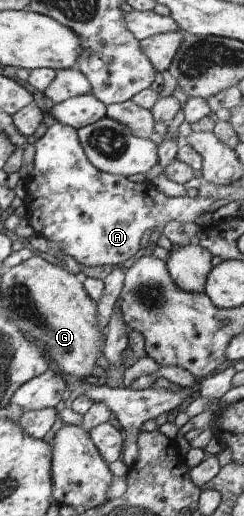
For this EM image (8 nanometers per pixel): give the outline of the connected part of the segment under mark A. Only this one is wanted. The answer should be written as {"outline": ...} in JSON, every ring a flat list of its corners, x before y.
{"outline":[[56,122,52,127,50,127,43,137,34,143,34,146,35,156,34,168,30,175,31,183,29,183,28,191,23,197,26,207,26,217,30,225,33,227,36,235,45,237,47,240,53,240,54,242,57,242,60,245,60,250,63,250,63,253,71,255,71,257,74,257,76,261,83,266,117,266,117,263,121,263,121,261,127,261,127,259,131,259,131,257,137,253,137,249,139,249,139,245,141,245,141,239,145,237,145,233,147,233,147,231,157,228,159,224,165,225,170,221,194,222,199,216,207,217,209,215,208,209,215,201,212,197,204,198,199,194,197,194,197,196,194,198,187,195,179,198,170,198,163,195,163,192,159,193,155,185,153,187,149,187,149,185,147,185,145,182,142,182,141,185,139,185,139,183,131,183,129,179,125,179,125,176,116,176,115,174,108,174,104,170,97,169,96,166,94,166,92,162,88,160,88,156,84,152,83,145,81,145,81,141,79,140,78,131,73,126,62,124,61,122]]}

